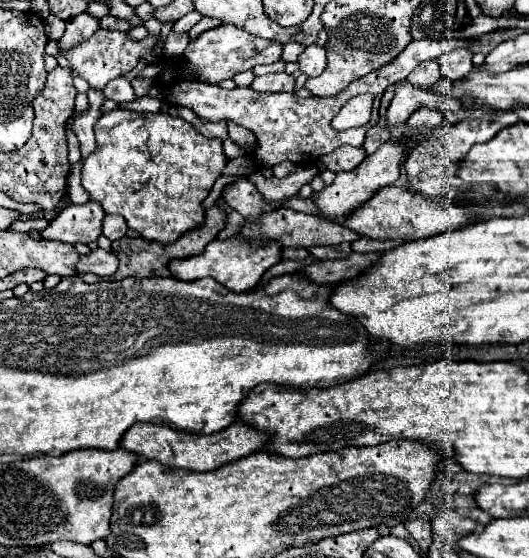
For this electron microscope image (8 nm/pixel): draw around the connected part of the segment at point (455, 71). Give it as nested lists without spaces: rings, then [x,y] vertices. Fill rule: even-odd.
[[[453,49],[441,55],[439,65],[441,65],[443,77],[447,77],[449,81],[459,81],[461,77],[467,77],[467,73],[473,69],[471,55],[473,53],[469,49]]]

